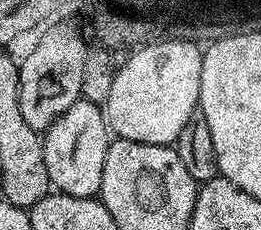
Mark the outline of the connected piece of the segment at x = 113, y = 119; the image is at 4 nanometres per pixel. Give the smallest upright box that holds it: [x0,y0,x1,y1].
[103,38,203,145]

